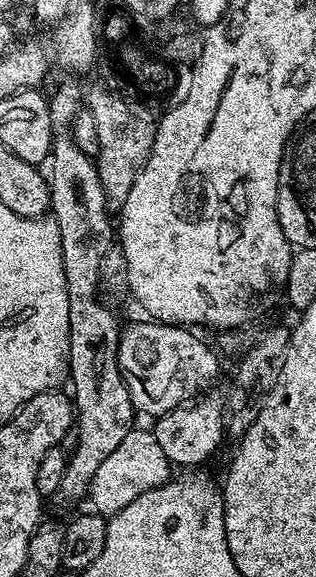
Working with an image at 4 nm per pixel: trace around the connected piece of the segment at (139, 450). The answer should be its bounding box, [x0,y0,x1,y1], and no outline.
[89,429,173,517]

